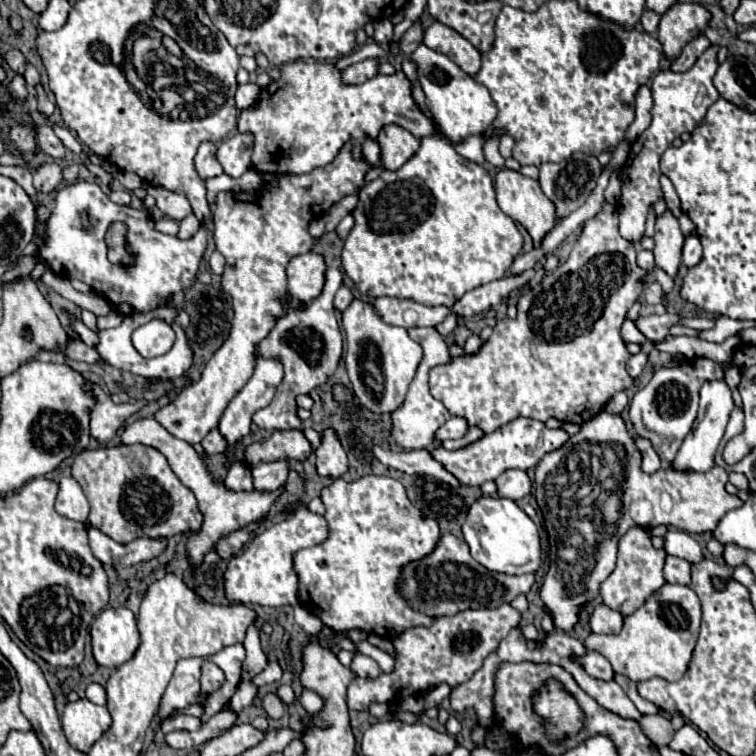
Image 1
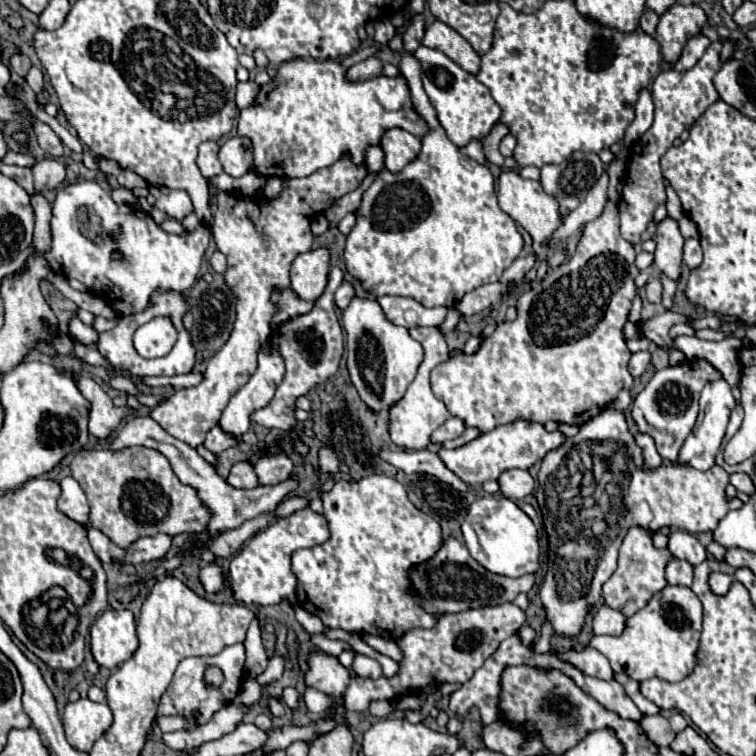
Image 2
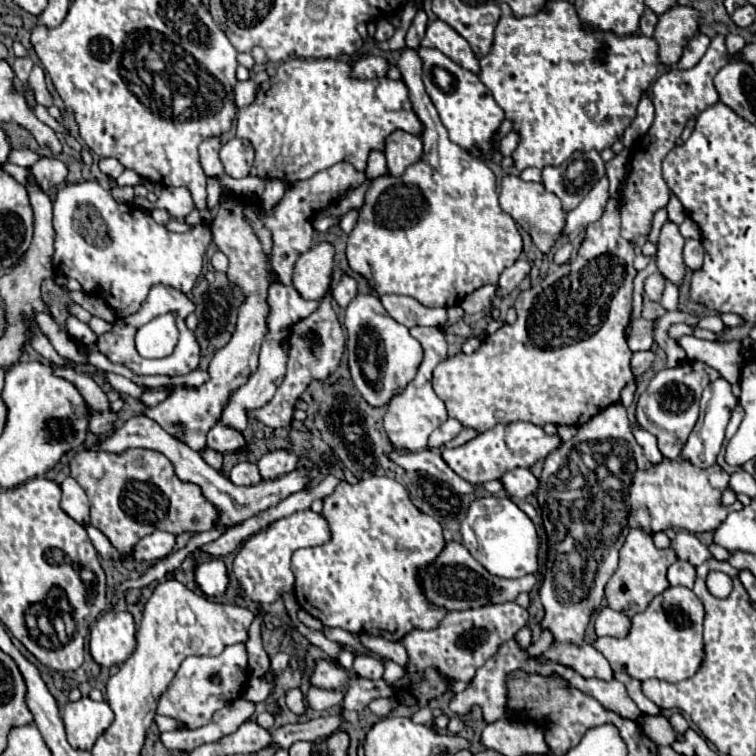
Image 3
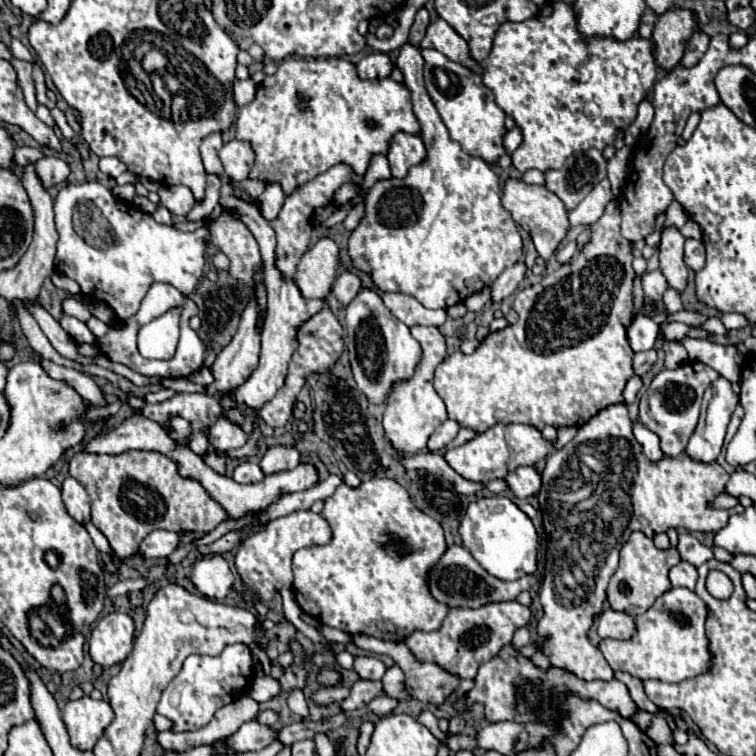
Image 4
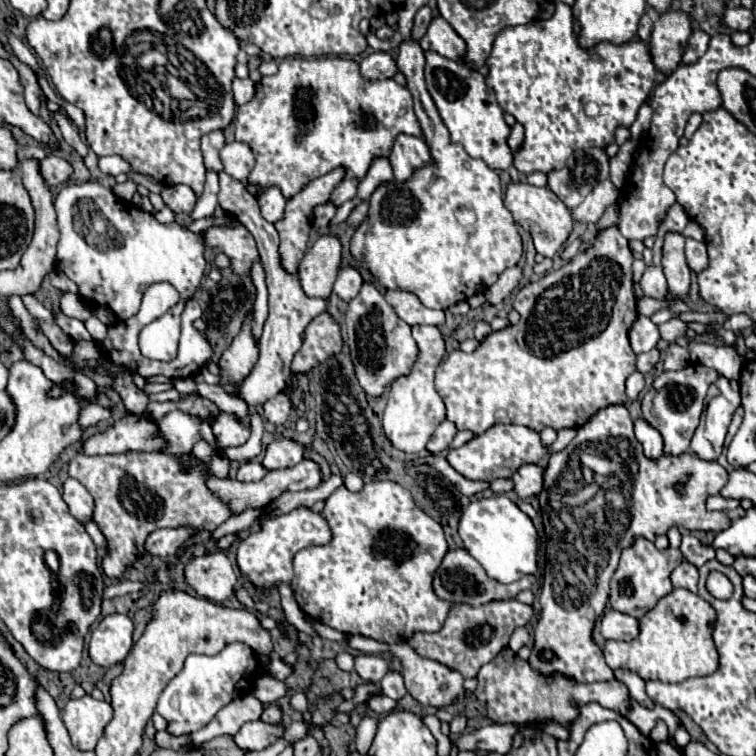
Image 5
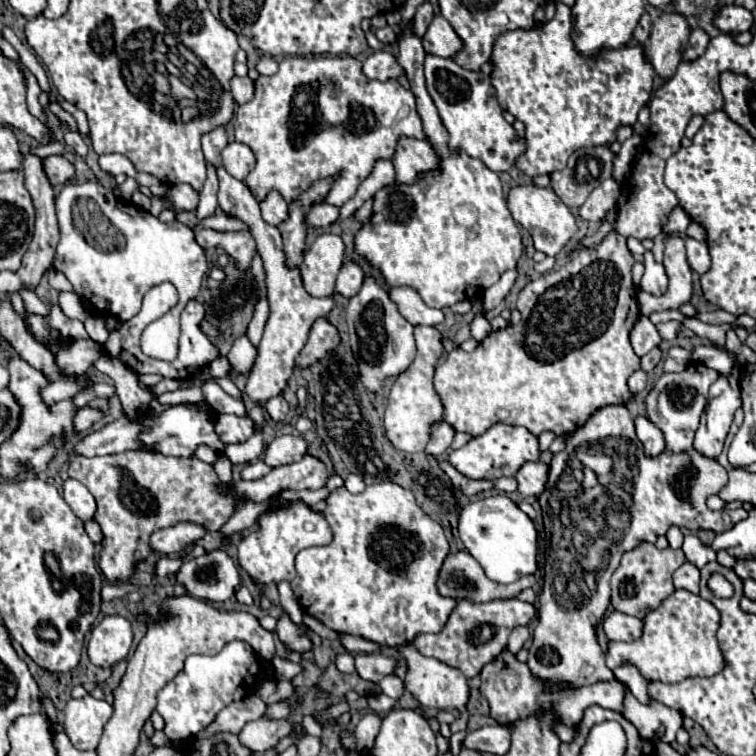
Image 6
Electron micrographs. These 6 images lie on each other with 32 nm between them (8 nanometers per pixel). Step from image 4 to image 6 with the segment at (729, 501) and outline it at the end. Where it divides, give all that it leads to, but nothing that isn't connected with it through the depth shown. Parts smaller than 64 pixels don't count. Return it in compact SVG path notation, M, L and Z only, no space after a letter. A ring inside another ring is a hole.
M714 495L708 498L707 504L711 510L721 510L721 509L733 510L742 507L742 502L740 501L724 502L718 495Z

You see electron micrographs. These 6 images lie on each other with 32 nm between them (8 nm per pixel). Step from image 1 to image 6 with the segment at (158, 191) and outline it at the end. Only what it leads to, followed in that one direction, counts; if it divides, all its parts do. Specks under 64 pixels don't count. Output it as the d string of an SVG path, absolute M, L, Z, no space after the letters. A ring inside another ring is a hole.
M190 184L172 186L166 198L174 204L176 212L192 212L198 206L198 192Z

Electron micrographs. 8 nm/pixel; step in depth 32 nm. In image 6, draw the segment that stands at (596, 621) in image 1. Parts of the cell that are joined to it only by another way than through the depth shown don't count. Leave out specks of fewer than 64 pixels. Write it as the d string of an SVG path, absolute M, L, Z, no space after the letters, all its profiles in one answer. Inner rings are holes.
M622 612L608 614L602 626L606 636L614 642L634 642L642 636L642 630L644 630L644 622L640 618L634 618Z

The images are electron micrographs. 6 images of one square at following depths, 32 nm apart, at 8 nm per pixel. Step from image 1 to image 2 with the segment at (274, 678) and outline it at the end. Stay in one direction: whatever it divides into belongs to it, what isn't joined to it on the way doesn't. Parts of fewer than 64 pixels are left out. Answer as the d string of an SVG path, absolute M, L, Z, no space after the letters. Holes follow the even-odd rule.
M272 656L268 668L258 676L258 682L262 682L262 684L270 684L270 682L278 680L278 678L282 676L282 672L284 672L284 662L286 662L284 656Z

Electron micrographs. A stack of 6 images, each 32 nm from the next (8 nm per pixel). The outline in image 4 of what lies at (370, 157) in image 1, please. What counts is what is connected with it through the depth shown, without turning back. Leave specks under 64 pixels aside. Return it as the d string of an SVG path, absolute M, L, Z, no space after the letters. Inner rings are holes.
M374 156L370 160L370 166L364 174L364 182L358 186L358 192L362 196L366 196L370 192L370 188L378 182L378 180L388 180L392 178L392 172L390 172L390 164L388 164L388 158L386 156Z

